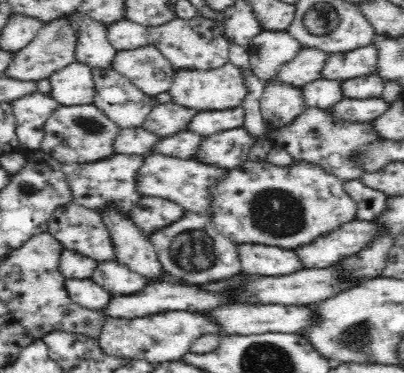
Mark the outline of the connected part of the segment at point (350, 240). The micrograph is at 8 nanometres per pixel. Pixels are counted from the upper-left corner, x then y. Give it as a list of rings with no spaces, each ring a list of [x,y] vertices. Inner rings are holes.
[[[353,219],[323,234],[321,238],[317,236],[313,244],[293,251],[299,254],[299,260],[305,268],[327,268],[329,264],[340,262],[365,248],[377,236],[378,229],[382,228],[375,221]]]

